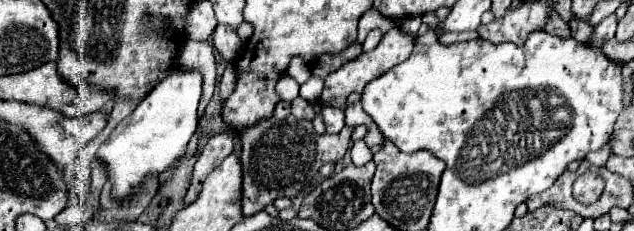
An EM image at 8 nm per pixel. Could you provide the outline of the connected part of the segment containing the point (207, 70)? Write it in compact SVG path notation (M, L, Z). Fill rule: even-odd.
M186 41L184 49L180 53L180 65L184 69L198 69L202 73L202 97L198 105L198 119L200 120L208 101L212 99L214 93L214 81L216 81L216 61L214 61L214 49L208 41L196 43L196 41Z

